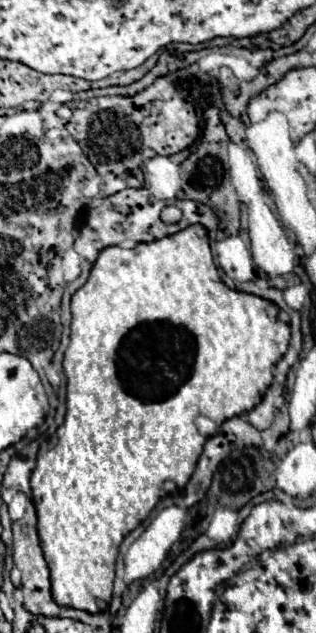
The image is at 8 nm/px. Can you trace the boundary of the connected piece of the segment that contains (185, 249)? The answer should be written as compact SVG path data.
M191 225L175 235L163 237L153 243L139 243L133 249L123 247L107 247L99 253L99 259L93 265L93 271L87 283L73 295L71 299L71 343L65 353L63 369L67 375L67 415L65 423L44 442L37 455L37 467L31 475L31 491L37 512L37 531L41 539L43 557L49 565L51 573L51 595L57 605L61 607L75 607L87 613L103 613L109 609L109 599L113 591L113 577L115 577L115 559L123 537L133 531L157 505L161 497L165 497L163 483L175 481L177 485L187 483L193 475L195 463L203 451L205 437L199 435L195 427L195 417L205 415L215 421L219 427L223 421L245 415L253 407L257 407L273 381L273 367L285 355L289 345L289 325L283 323L277 313L279 309L261 297L231 291L221 279L213 265L213 255L209 249L207 231L203 225Z

